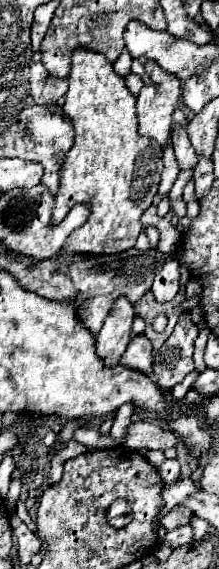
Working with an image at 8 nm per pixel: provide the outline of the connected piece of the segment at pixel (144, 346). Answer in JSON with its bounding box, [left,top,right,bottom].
[120,334,152,374]

